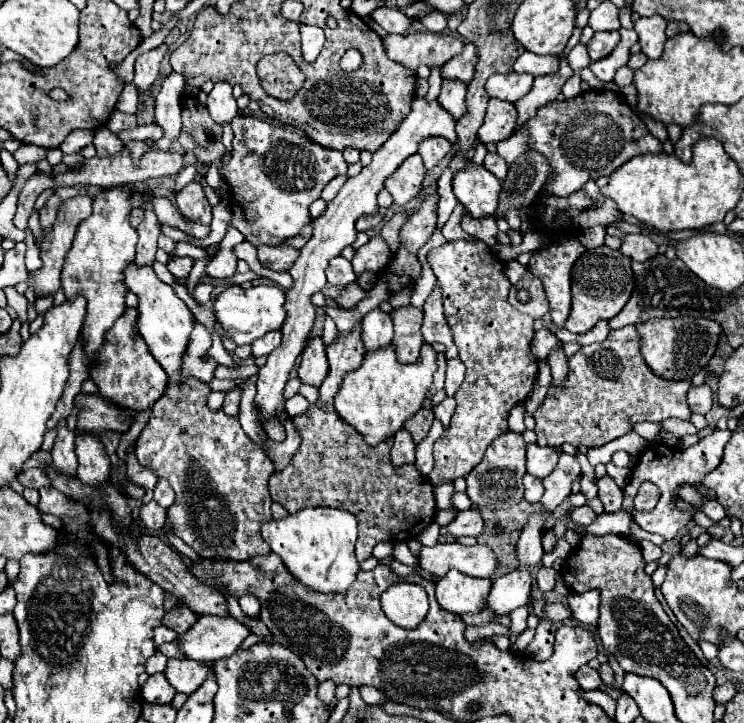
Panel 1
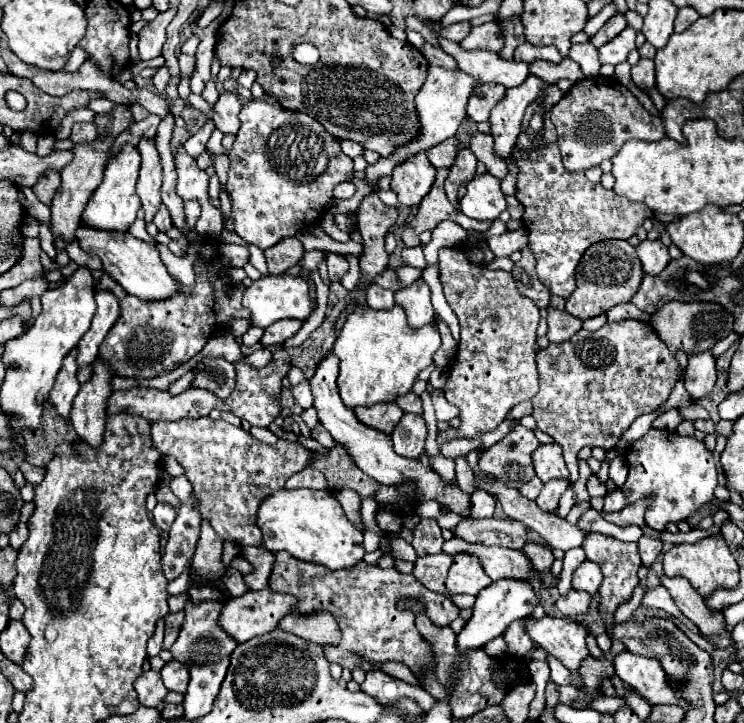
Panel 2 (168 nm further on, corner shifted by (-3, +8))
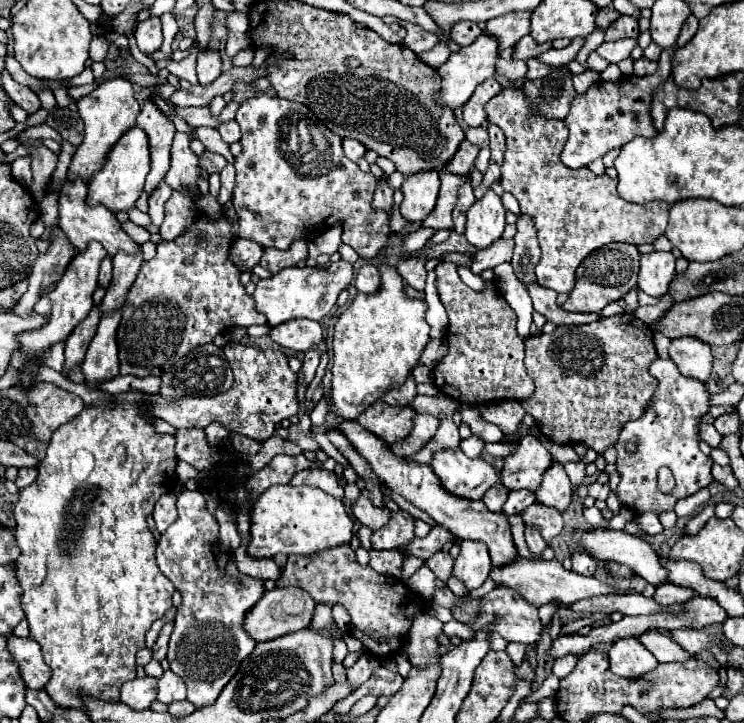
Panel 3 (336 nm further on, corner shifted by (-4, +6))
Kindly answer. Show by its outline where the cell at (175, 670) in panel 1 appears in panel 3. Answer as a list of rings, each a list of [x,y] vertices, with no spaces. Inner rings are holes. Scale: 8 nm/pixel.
[[[167,670],[161,678],[159,678],[159,692],[157,692],[157,700],[165,706],[173,704],[175,700],[185,700],[185,684],[181,682],[181,678],[177,678],[177,674],[173,674],[171,670]]]

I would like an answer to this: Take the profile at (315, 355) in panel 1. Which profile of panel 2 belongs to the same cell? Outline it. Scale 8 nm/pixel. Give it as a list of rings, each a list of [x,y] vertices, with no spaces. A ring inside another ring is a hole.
[[[330,352],[318,362],[316,372],[310,378],[310,388],[312,388],[312,394],[314,394],[314,408],[318,412],[320,424],[332,434],[332,438],[336,442],[340,442],[348,448],[348,454],[356,460],[356,466],[362,472],[366,472],[368,476],[372,476],[376,482],[392,486],[392,484],[402,484],[402,482],[412,480],[416,486],[420,486],[420,496],[424,496],[424,500],[436,500],[440,504],[446,504],[452,512],[466,518],[468,516],[468,494],[460,492],[458,484],[448,484],[448,482],[440,480],[440,476],[426,462],[398,456],[392,448],[392,440],[386,434],[380,434],[366,424],[360,424],[356,420],[354,412],[344,406],[344,402],[340,400],[338,388],[336,388],[338,364],[340,364],[338,356],[334,352]]]

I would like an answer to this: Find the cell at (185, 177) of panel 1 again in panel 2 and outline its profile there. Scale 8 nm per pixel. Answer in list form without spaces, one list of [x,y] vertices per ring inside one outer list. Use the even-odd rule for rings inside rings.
[[[210,120],[210,122],[206,122],[190,140],[186,140],[182,146],[184,146],[184,150],[192,156],[192,158],[198,158],[204,150],[206,150],[206,142],[208,142],[208,138],[210,138],[210,134],[212,134],[212,128],[214,128],[214,122]]]

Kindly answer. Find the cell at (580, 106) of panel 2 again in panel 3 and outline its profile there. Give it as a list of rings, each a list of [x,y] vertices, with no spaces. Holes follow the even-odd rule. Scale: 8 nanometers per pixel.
[[[669,46],[661,52],[659,68],[653,76],[645,78],[621,78],[617,82],[595,82],[585,96],[575,96],[573,106],[565,118],[565,124],[569,128],[569,140],[565,144],[565,150],[561,154],[561,160],[569,168],[581,168],[589,162],[605,156],[609,150],[619,148],[627,144],[635,136],[653,138],[655,126],[651,122],[649,106],[651,106],[651,92],[671,74],[671,60],[677,46]]]

